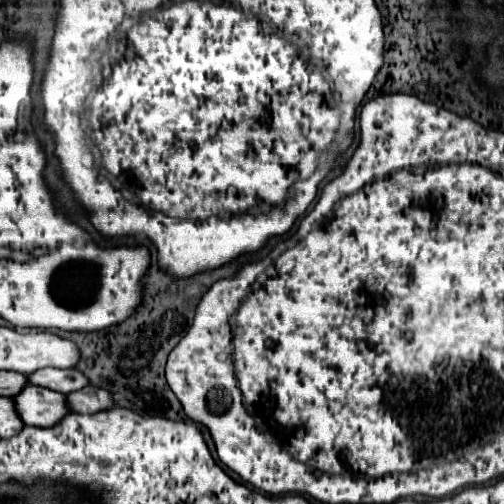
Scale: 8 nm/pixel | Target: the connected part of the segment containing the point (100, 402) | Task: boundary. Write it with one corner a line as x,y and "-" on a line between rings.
86,385
86,389
68,393
66,395
66,405
74,413
96,413
96,411
112,407
114,401
112,401
108,391

